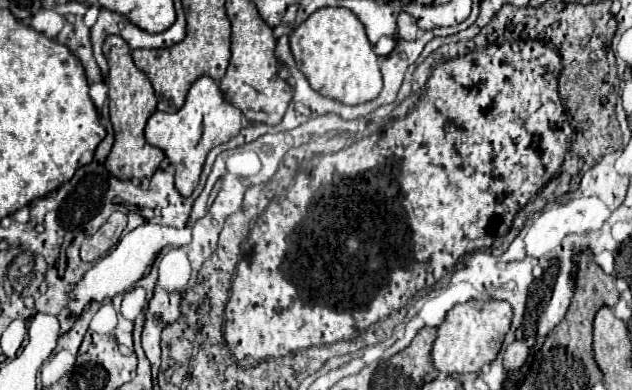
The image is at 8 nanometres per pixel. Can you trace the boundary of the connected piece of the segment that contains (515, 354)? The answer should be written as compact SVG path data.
M515 340L513 344L509 344L507 350L505 350L505 354L503 354L503 366L505 366L505 370L507 372L519 370L523 366L527 354L529 354L529 348L527 348L525 340Z

